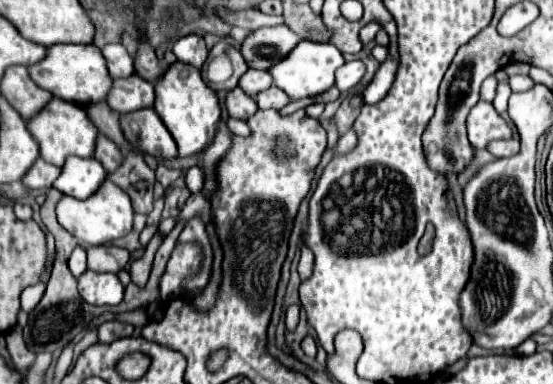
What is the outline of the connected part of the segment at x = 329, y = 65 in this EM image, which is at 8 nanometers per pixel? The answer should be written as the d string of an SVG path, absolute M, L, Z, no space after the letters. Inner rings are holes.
M300 40L298 46L288 54L288 58L282 58L272 66L268 72L272 74L274 86L284 90L292 100L306 98L306 96L316 96L330 86L334 86L334 72L344 64L342 52L328 44L328 42L312 42L312 40Z

